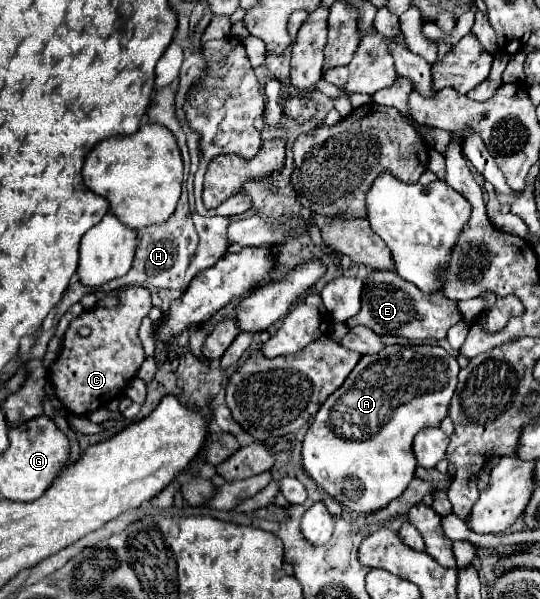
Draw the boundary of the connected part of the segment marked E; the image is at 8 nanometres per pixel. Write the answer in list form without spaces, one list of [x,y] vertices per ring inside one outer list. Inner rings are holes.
[[[371,272],[365,278],[363,294],[361,294],[361,310],[347,320],[347,326],[367,326],[379,336],[403,336],[409,340],[427,340],[435,338],[441,340],[447,336],[447,330],[461,320],[457,310],[457,302],[443,296],[443,292],[419,292],[413,284],[407,284],[395,272]]]

